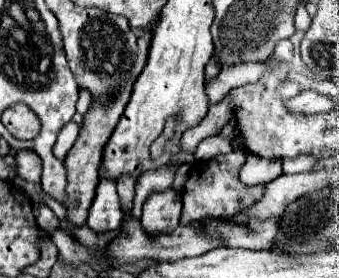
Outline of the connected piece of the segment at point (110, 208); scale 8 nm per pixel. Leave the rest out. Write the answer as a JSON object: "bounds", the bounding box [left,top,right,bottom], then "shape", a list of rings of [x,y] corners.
{"bounds":[87,179,123,231],"shape":[[[99,179],[95,199],[89,207],[87,225],[95,231],[111,231],[119,227],[121,215],[123,213],[117,197],[117,183],[111,183],[111,179]]]}

